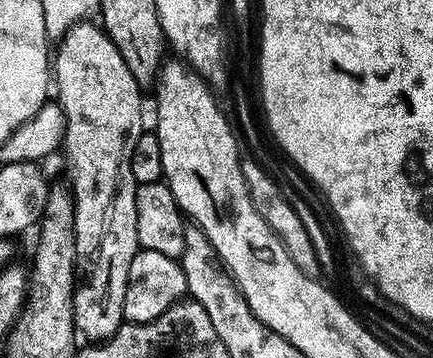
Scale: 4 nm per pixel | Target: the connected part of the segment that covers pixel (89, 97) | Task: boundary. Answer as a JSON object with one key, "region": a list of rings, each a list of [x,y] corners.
{"region":[[[83,22],[72,26],[62,35],[62,39],[57,41],[56,51],[52,56],[52,88],[58,97],[56,103],[62,110],[66,119],[66,132],[62,135],[62,148],[66,152],[66,164],[70,167],[70,180],[68,187],[71,196],[74,198],[74,237],[76,238],[76,272],[80,277],[80,283],[74,290],[74,326],[79,333],[87,336],[87,341],[101,342],[109,338],[117,328],[124,323],[124,290],[128,286],[128,270],[132,266],[132,258],[138,253],[138,235],[136,234],[136,190],[139,184],[132,178],[132,166],[130,165],[130,155],[132,150],[136,150],[136,142],[140,142],[144,125],[142,125],[142,92],[140,81],[128,70],[128,62],[116,50],[110,35],[106,29],[94,22]]]}

